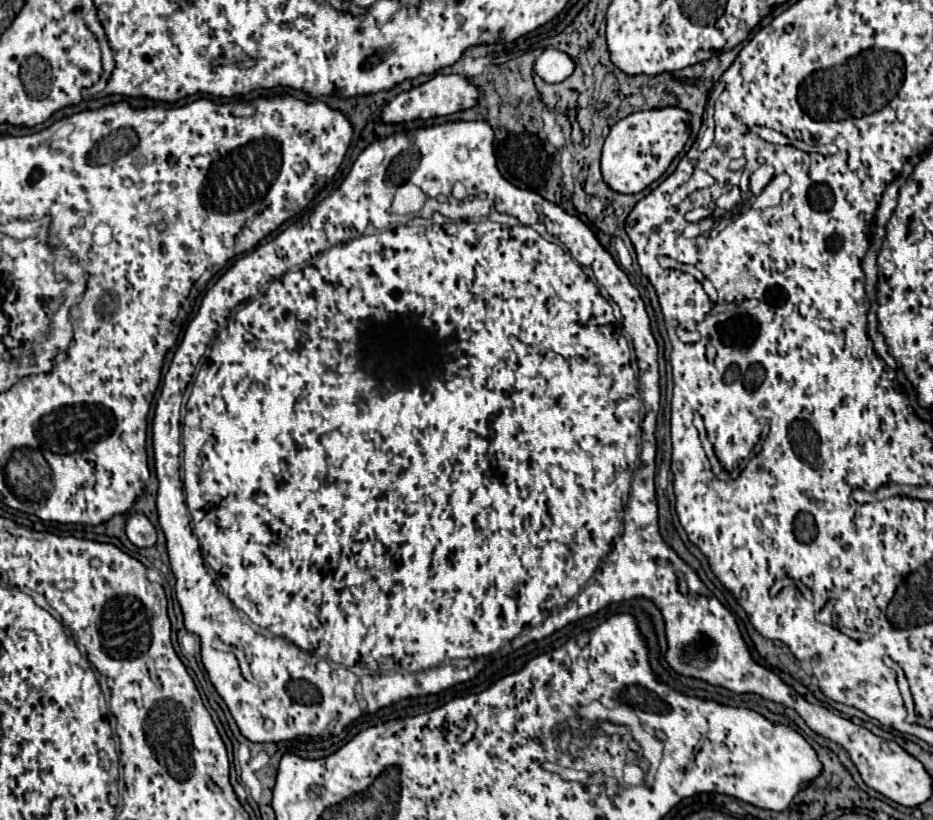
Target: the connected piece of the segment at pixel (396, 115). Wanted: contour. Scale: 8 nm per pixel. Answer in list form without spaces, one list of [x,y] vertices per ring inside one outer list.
[[[435,74],[431,80],[427,80],[425,84],[409,90],[409,92],[401,92],[397,94],[381,112],[381,120],[387,124],[399,124],[399,122],[409,122],[415,118],[435,118],[435,116],[447,116],[447,114],[455,114],[461,112],[465,108],[471,108],[479,102],[481,90],[471,84],[465,76],[459,74]]]

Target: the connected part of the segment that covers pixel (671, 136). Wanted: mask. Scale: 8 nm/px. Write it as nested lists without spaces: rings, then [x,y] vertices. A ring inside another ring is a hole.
[[[679,106],[635,112],[619,120],[611,128],[603,146],[603,158],[601,158],[603,180],[609,184],[609,188],[621,194],[635,194],[647,188],[651,182],[655,182],[665,174],[673,158],[687,144],[689,122],[691,122],[689,112],[681,110]]]

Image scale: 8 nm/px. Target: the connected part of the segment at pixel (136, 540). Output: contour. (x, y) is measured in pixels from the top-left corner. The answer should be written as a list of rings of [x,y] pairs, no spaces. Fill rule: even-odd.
[[[143,514],[130,515],[125,522],[125,533],[137,548],[149,548],[157,541],[157,531]]]

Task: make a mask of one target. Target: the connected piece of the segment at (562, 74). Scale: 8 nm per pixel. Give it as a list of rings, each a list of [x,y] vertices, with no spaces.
[[[545,50],[537,60],[535,60],[535,72],[549,84],[563,82],[567,76],[571,76],[575,64],[567,58],[567,54],[559,50]]]

